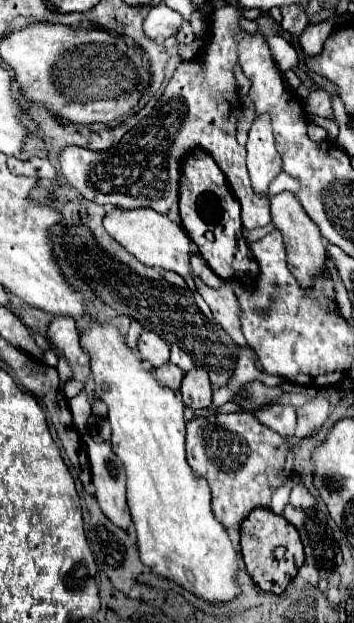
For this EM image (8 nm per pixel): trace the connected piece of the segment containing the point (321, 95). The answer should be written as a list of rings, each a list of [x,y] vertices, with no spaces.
[[[314,90],[306,98],[306,112],[322,118],[333,117],[331,96],[326,90]]]

